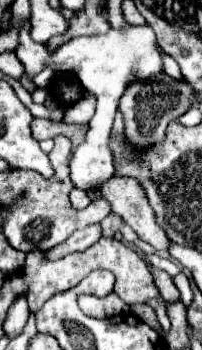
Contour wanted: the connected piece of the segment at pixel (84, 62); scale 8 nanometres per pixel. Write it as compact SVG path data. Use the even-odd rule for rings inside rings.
M29 18L21 22L19 26L19 46L17 56L25 66L25 74L31 78L43 70L43 66L51 66L53 70L61 72L73 72L77 74L79 82L85 86L87 92L91 92L97 100L97 112L89 122L89 130L85 134L85 140L77 146L77 150L71 156L69 162L69 178L75 188L79 190L91 190L103 186L115 172L113 166L113 154L109 152L109 136L113 128L113 120L117 114L117 102L123 96L123 92L137 80L149 80L163 72L163 60L161 60L161 48L157 44L155 32L149 26L123 26L123 28L111 28L107 34L95 34L95 36L77 36L65 42L57 52L49 52L45 44L31 40L31 26Z

